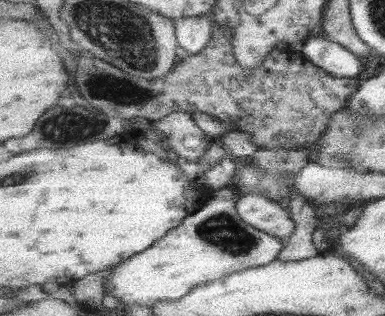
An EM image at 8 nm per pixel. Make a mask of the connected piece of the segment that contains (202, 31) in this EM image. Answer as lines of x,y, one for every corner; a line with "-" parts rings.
203,16
174,19
177,38
188,54
197,54
210,41
213,34
212,21

